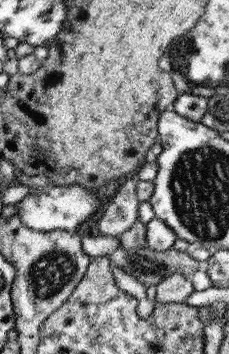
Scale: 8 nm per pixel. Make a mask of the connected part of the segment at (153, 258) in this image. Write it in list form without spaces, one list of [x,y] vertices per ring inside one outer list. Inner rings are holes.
[[[146,245],[136,251],[124,253],[124,249],[116,247],[113,253],[106,256],[111,268],[119,267],[129,276],[138,279],[146,288],[160,284],[172,273],[183,273],[187,279],[192,279],[192,271],[197,269],[199,262],[190,260],[187,251],[176,251],[173,248],[166,251],[152,250]]]

